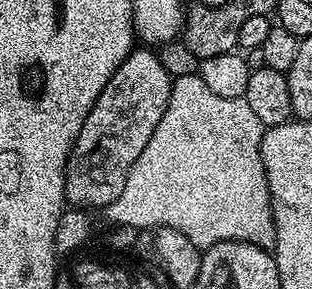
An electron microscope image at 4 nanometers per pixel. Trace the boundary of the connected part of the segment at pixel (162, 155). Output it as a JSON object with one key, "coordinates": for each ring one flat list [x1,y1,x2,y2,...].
{"coordinates":[[196,73,175,78,162,123,154,127,146,151,142,151,134,167,130,167,126,187,122,187,122,195,108,205,106,216,113,226,129,225,141,231,177,229,190,243,201,247,223,241,248,241,271,250,276,243,276,228,260,150,265,128,243,97,222,99,222,95,214,95]]}

